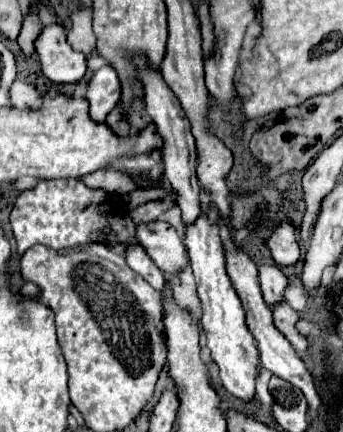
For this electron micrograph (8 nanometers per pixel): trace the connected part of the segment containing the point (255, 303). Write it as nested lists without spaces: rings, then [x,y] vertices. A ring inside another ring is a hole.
[[[232,243],[232,245],[234,245],[234,249],[228,249],[224,245],[226,273],[228,273],[230,281],[232,281],[232,287],[238,291],[238,297],[240,297],[242,307],[246,311],[246,327],[252,333],[252,337],[256,339],[256,343],[258,343],[258,353],[260,353],[262,367],[268,369],[272,375],[290,381],[294,387],[298,387],[304,393],[310,409],[318,409],[320,407],[320,397],[318,397],[318,391],[316,391],[316,387],[312,383],[310,371],[306,369],[304,361],[298,357],[298,353],[294,351],[294,347],[290,345],[290,341],[284,335],[280,335],[276,331],[276,327],[272,327],[270,307],[264,303],[262,293],[260,293],[260,287],[258,287],[258,269],[256,269],[256,263],[248,257],[246,251],[242,251],[242,247],[238,243]]]

